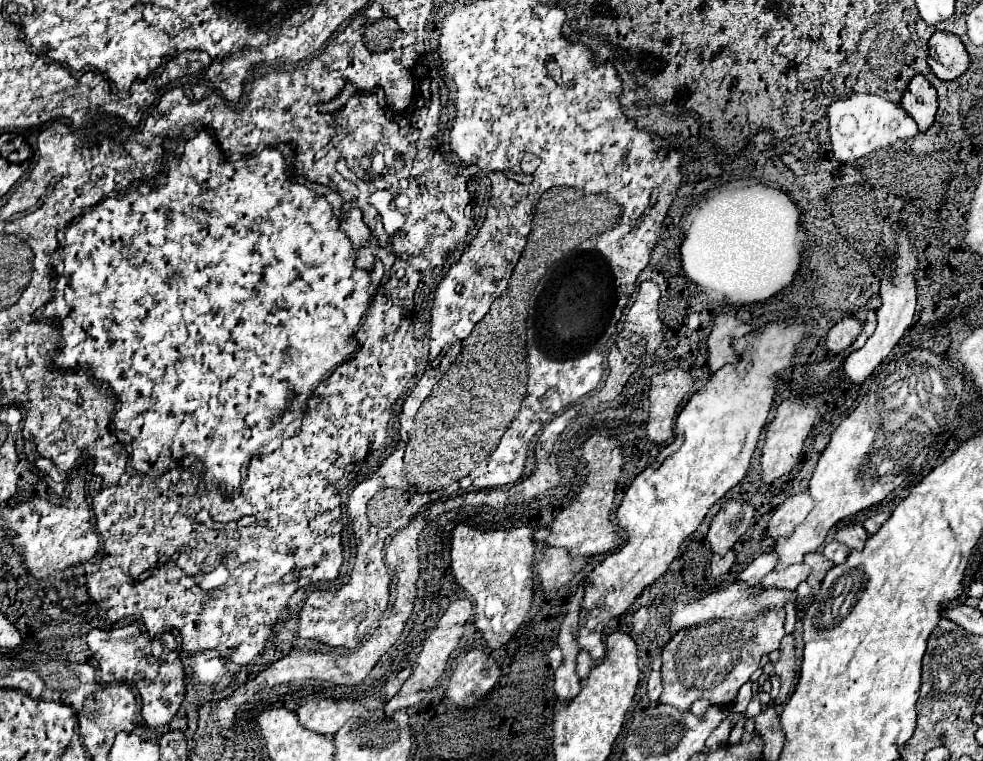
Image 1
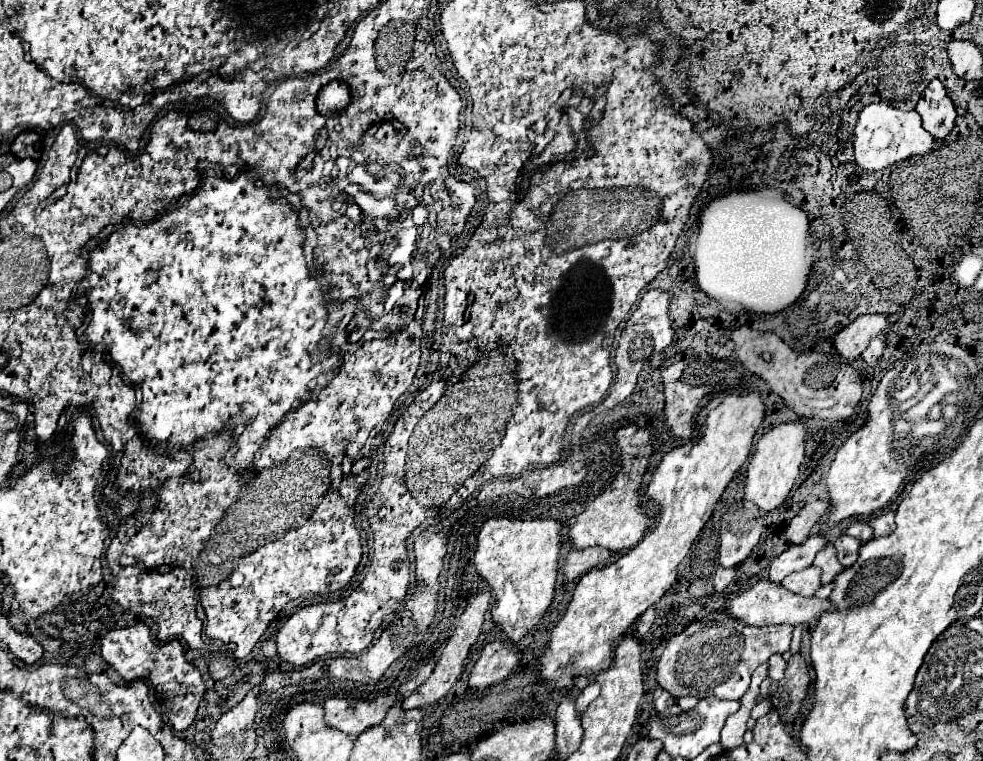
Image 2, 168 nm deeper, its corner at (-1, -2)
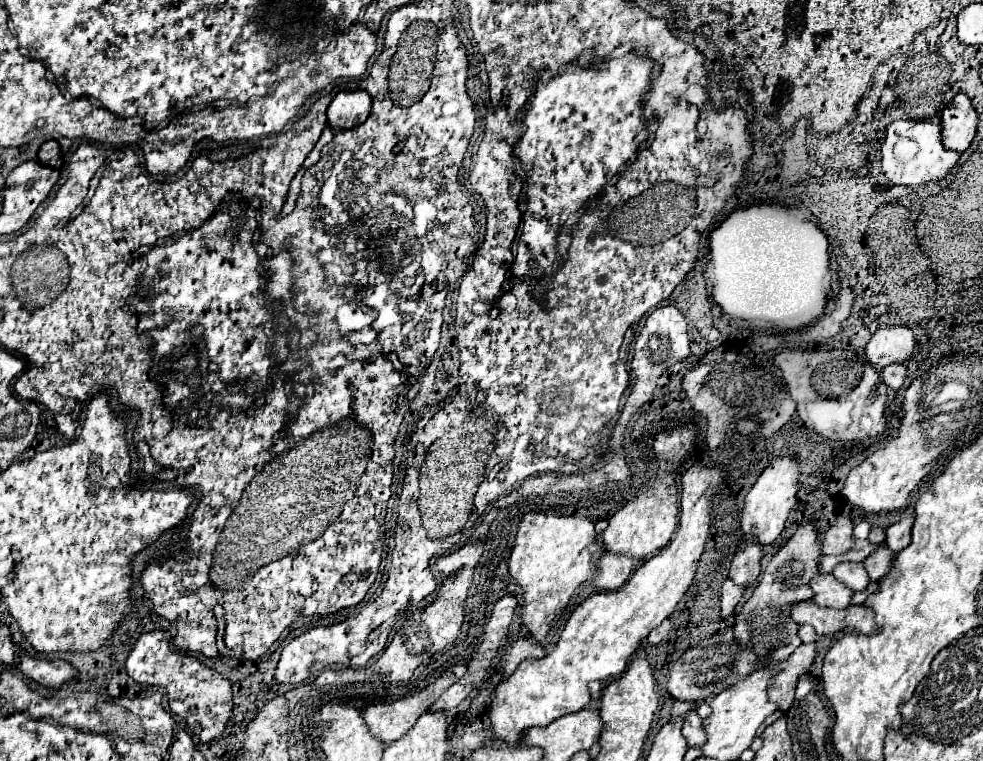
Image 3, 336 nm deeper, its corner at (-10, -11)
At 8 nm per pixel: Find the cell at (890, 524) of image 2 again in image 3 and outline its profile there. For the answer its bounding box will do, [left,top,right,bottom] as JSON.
[886,518,914,554]

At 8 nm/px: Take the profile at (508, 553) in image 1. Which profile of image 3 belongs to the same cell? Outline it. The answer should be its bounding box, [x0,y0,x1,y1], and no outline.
[508,512,598,642]

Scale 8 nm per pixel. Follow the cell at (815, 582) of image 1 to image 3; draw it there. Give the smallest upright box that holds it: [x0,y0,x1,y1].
[832,562,870,592]

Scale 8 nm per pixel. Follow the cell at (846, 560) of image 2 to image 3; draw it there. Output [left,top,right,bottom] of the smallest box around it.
[864,546,894,582]

